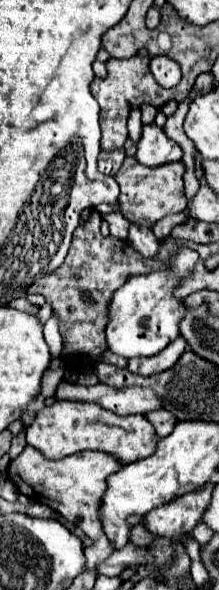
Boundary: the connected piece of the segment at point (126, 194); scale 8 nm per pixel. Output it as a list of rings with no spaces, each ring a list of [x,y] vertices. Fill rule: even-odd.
[[[127,156],[119,172],[115,174],[115,180],[121,188],[121,196],[119,196],[121,214],[127,216],[129,222],[137,222],[141,226],[151,228],[163,216],[181,212],[181,208],[187,206],[183,174],[185,174],[185,164],[181,160],[165,164],[165,166],[149,168],[149,166],[143,166],[135,156]]]

